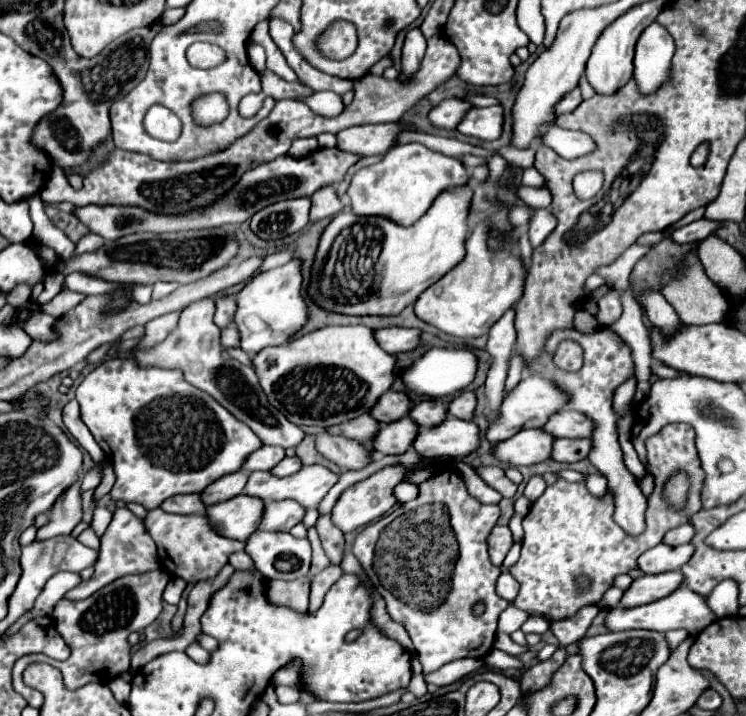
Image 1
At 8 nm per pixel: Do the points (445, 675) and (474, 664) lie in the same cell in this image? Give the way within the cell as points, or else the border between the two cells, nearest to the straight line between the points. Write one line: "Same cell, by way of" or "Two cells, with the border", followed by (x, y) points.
Same cell, by way of (459, 668)

